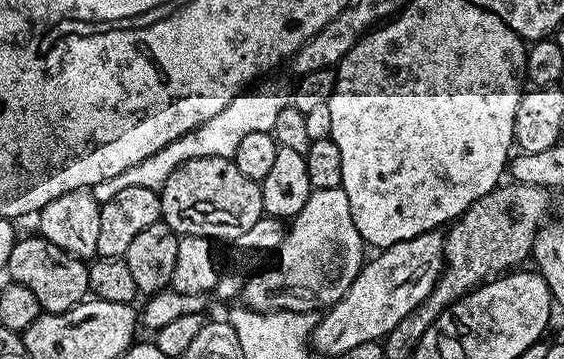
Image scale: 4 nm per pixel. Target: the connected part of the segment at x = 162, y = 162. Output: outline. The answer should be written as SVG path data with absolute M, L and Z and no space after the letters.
M248 89L243 94L233 97L221 113L209 117L197 129L177 137L177 141L169 141L165 149L157 149L153 157L145 157L145 161L137 161L137 165L132 165L130 169L125 169L125 173L117 173L117 177L109 177L109 181L101 181L95 187L90 188L91 196L97 202L103 204L110 201L116 193L121 193L121 189L133 189L136 185L141 185L145 189L160 191L169 181L169 173L177 169L177 165L185 165L185 161L193 161L197 157L225 157L234 159L237 153L237 144L246 137L248 133L265 133L273 129L277 122L277 117L281 114L281 109L289 105L289 95L284 91L255 91Z

